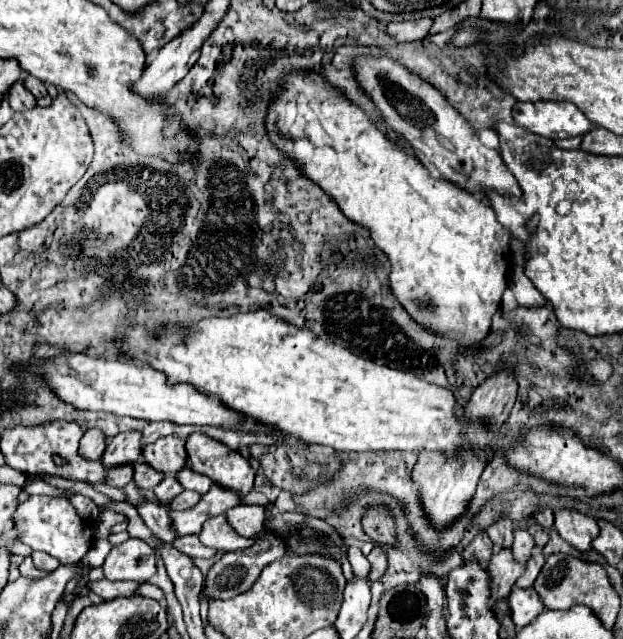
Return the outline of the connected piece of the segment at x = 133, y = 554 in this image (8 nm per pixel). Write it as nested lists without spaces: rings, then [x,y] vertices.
[[[139,538],[113,546],[103,564],[107,580],[147,582],[155,574],[155,550]]]

